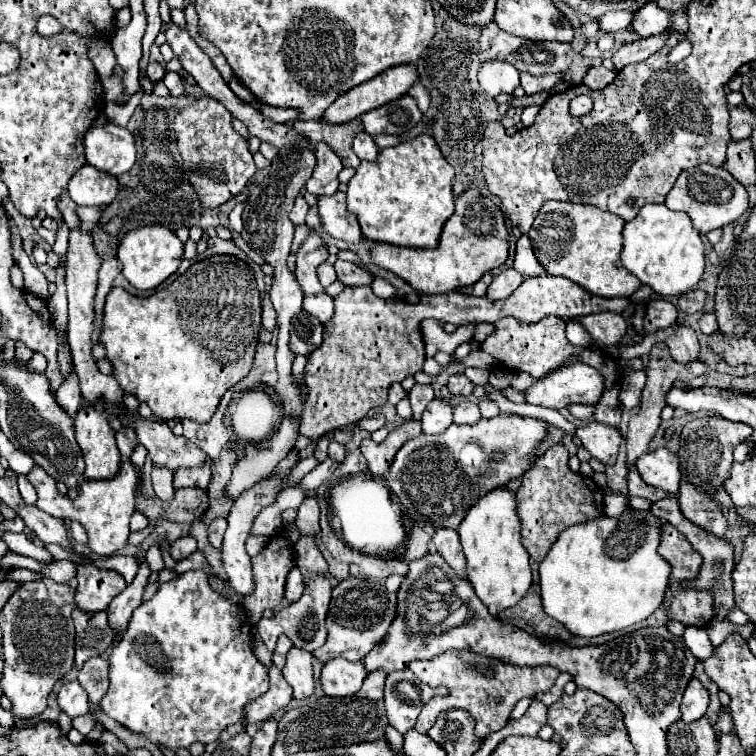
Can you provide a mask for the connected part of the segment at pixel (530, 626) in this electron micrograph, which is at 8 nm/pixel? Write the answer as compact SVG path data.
M531 570L533 572L533 584L531 590L527 592L527 596L513 608L501 612L499 620L501 622L509 622L523 628L525 632L533 632L541 638L561 638L561 640L569 640L571 634L561 628L561 624L557 624L557 620L545 616L543 606L541 606L541 596L539 596L539 570Z

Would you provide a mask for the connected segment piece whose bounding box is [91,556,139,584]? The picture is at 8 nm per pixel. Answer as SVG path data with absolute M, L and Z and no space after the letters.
M109 556L109 558L93 558L91 564L97 568L109 568L109 570L119 572L125 578L125 582L129 584L129 580L133 580L133 576L137 574L139 562L131 556Z

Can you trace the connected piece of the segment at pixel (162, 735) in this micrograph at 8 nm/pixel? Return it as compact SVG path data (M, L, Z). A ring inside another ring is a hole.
M189 570L165 584L159 586L159 590L153 594L153 598L145 604L141 604L135 612L133 612L133 618L129 622L129 628L127 632L123 634L123 638L119 642L115 642L111 646L111 670L109 670L109 680L111 680L111 686L105 694L105 698L101 700L101 708L103 712L121 722L123 726L127 726L129 730L133 732L139 732L139 734L145 734L153 744L163 744L171 750L175 748L189 748L193 742L203 742L203 744L209 744L213 740L219 738L219 732L229 726L229 724L235 724L235 722L241 722L243 724L243 706L261 696L267 688L269 688L269 676L267 676L267 670L257 662L253 650L251 650L251 624L247 622L247 616L245 616L245 610L239 606L239 604L233 604L229 598L225 596L219 596L211 584L209 584L209 578L207 574L203 574L203 570Z

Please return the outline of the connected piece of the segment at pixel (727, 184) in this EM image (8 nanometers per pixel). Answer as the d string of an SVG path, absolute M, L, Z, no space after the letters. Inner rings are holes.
M699 164L681 172L673 190L667 194L665 206L669 210L685 212L691 218L693 226L699 230L699 234L707 234L709 230L723 228L725 224L739 220L749 208L747 190L725 168L717 168L711 164Z

